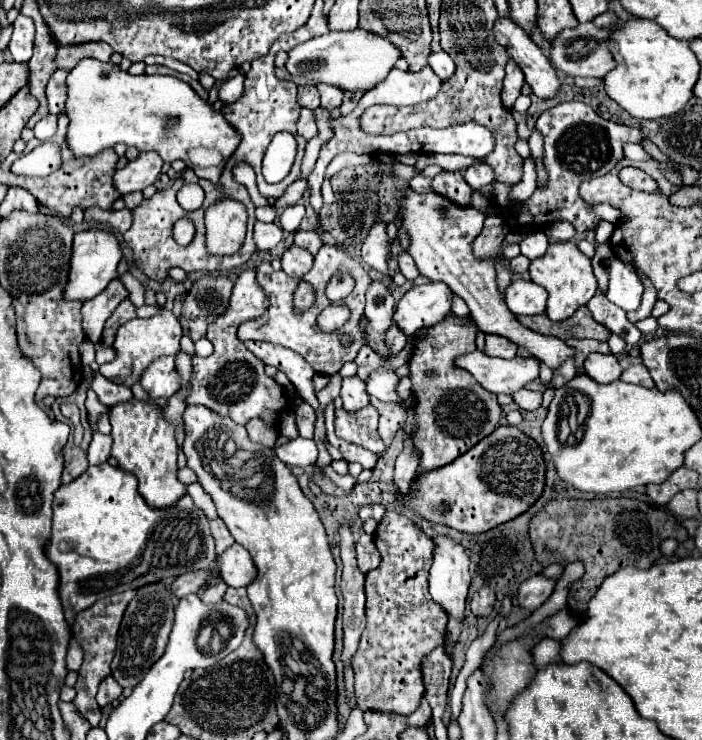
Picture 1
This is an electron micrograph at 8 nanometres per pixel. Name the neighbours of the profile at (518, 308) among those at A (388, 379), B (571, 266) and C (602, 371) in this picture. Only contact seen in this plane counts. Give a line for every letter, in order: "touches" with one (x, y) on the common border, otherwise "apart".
A: apart
B: touches (544, 289)
C: apart

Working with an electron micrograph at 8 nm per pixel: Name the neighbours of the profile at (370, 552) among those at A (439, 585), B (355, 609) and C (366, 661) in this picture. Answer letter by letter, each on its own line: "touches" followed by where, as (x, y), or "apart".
A: apart
B: touches (356, 558)
C: touches (378, 553)

